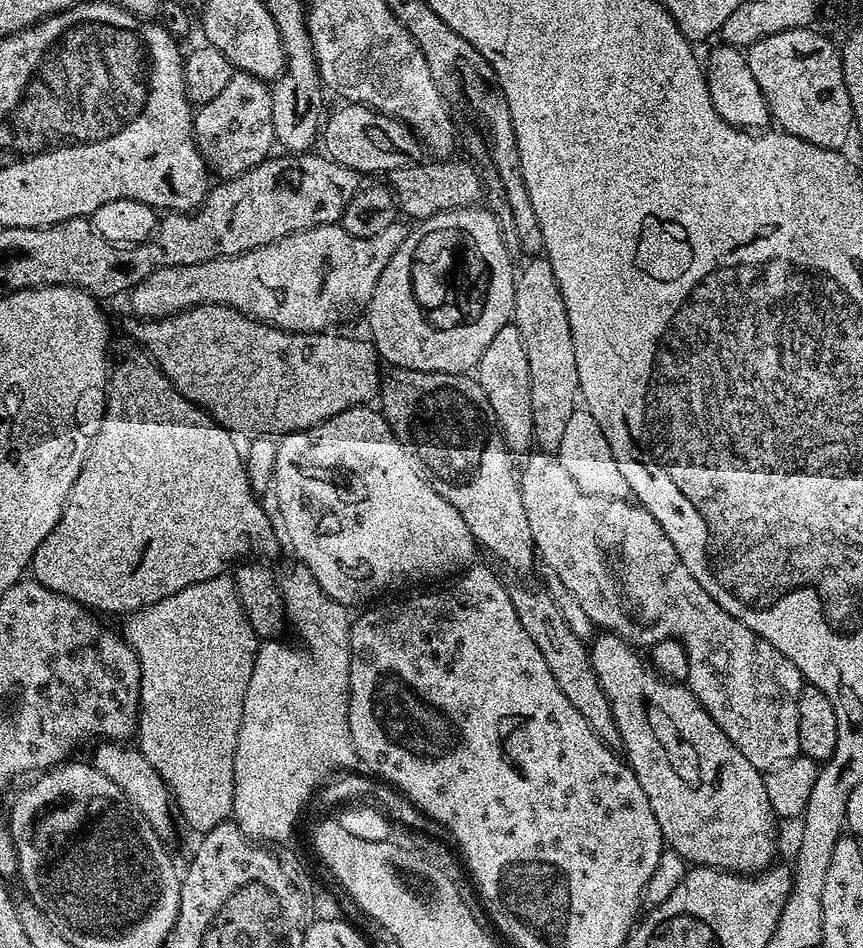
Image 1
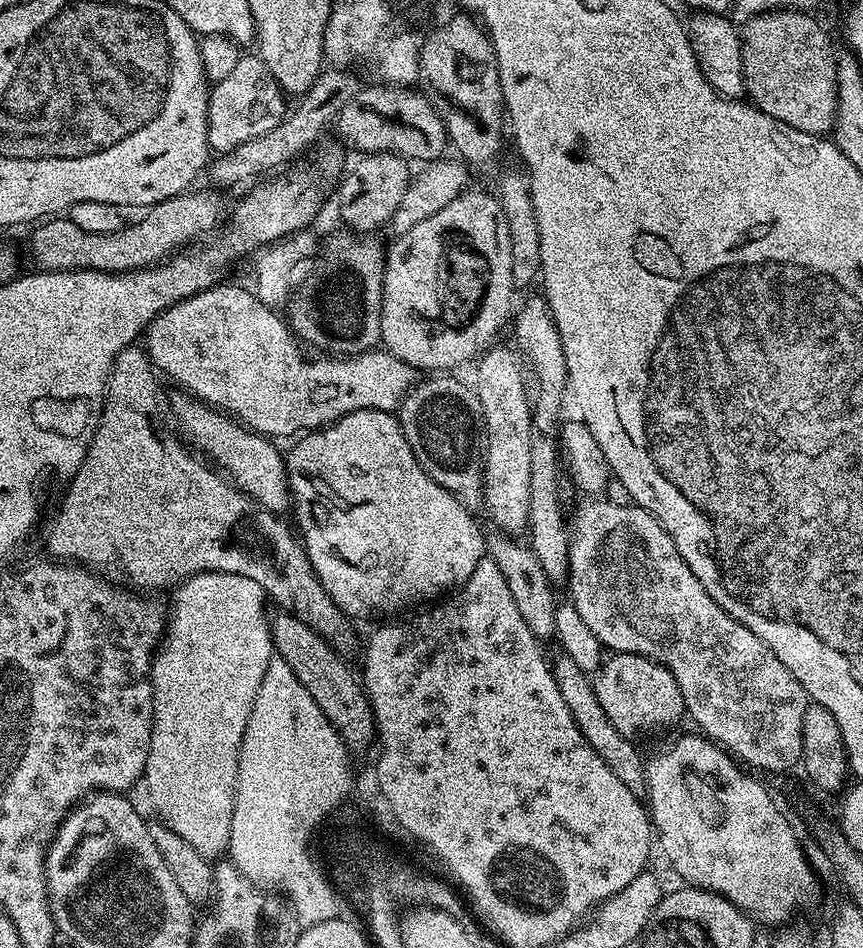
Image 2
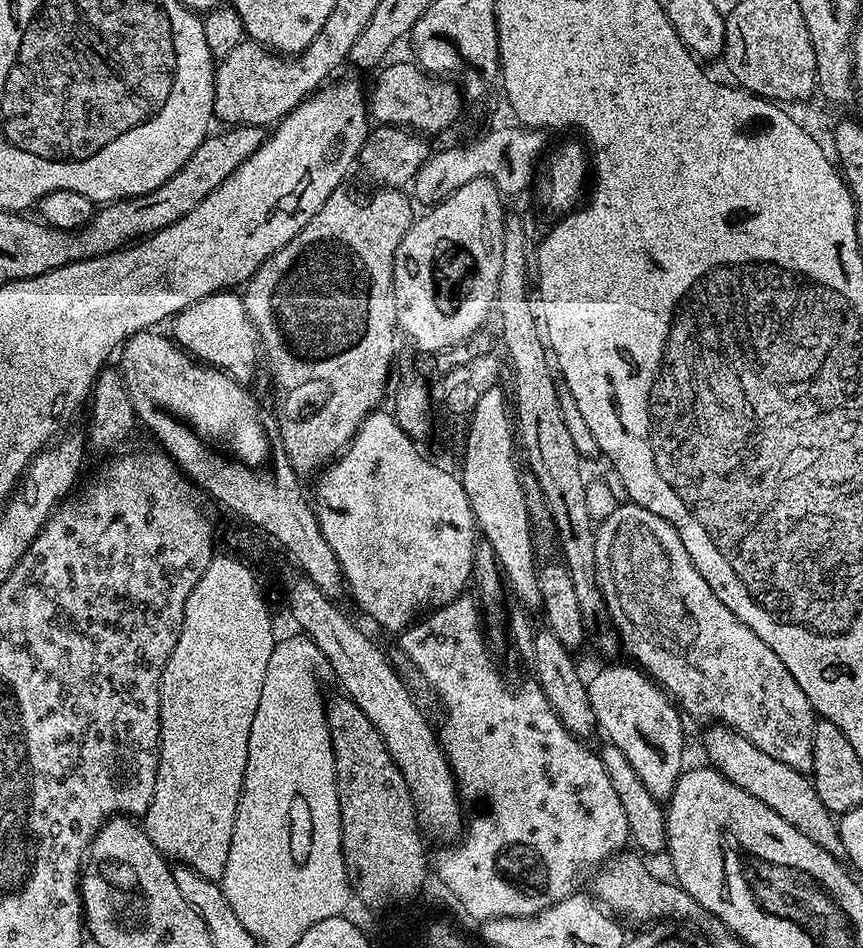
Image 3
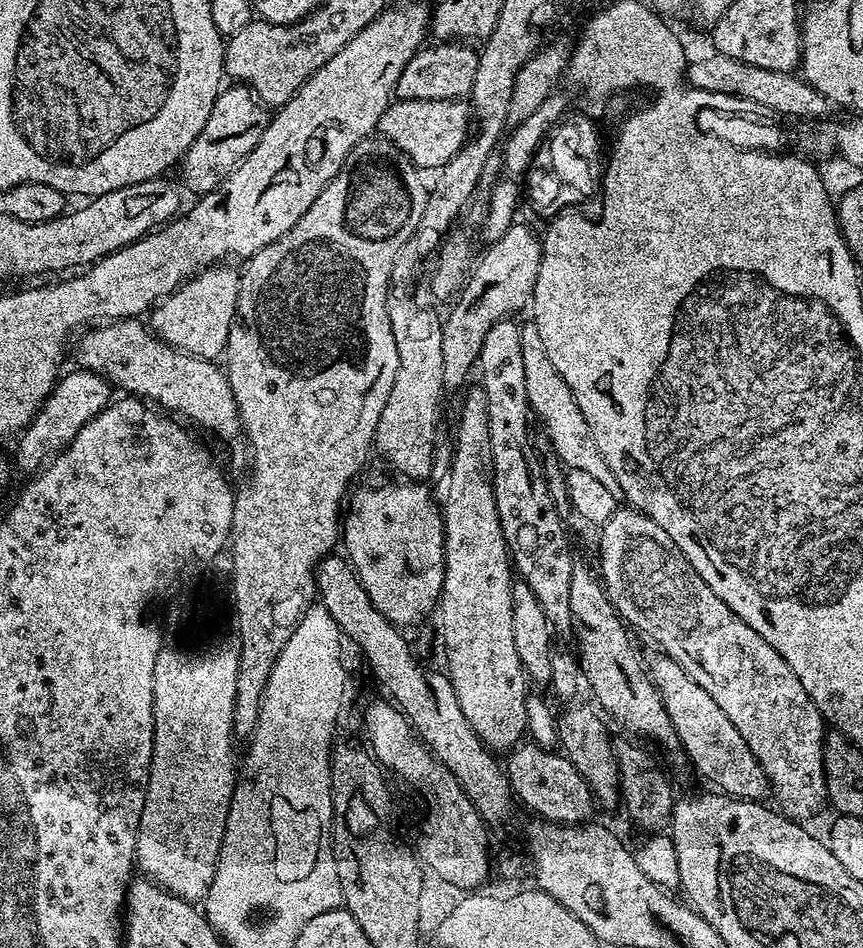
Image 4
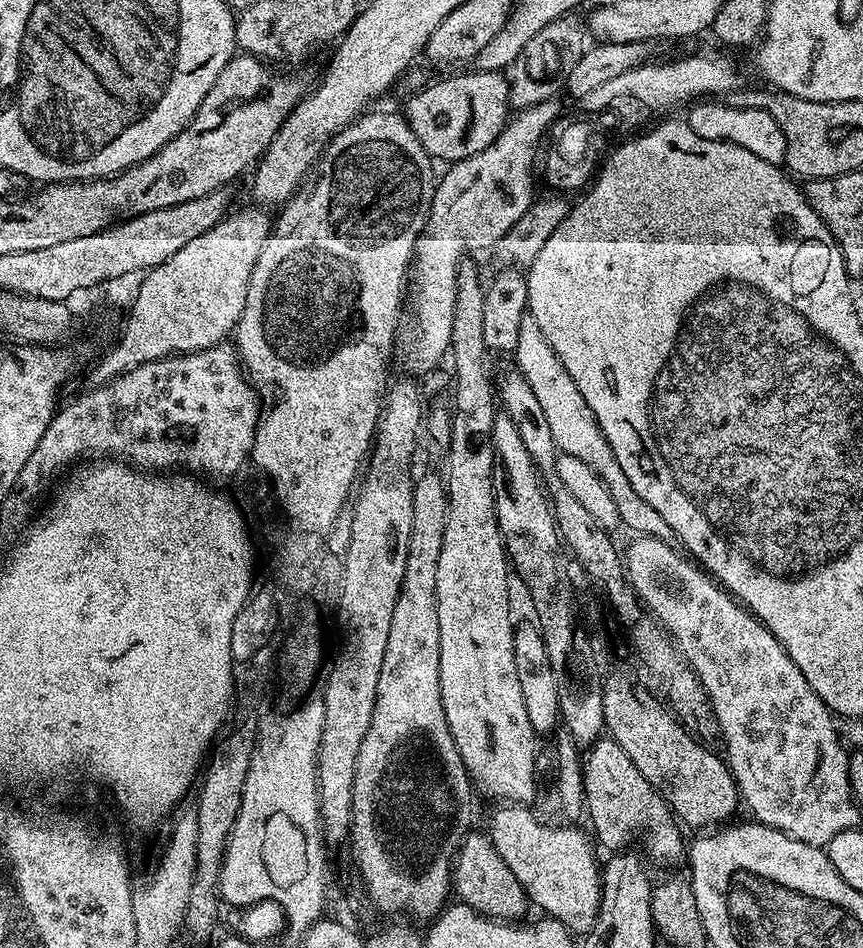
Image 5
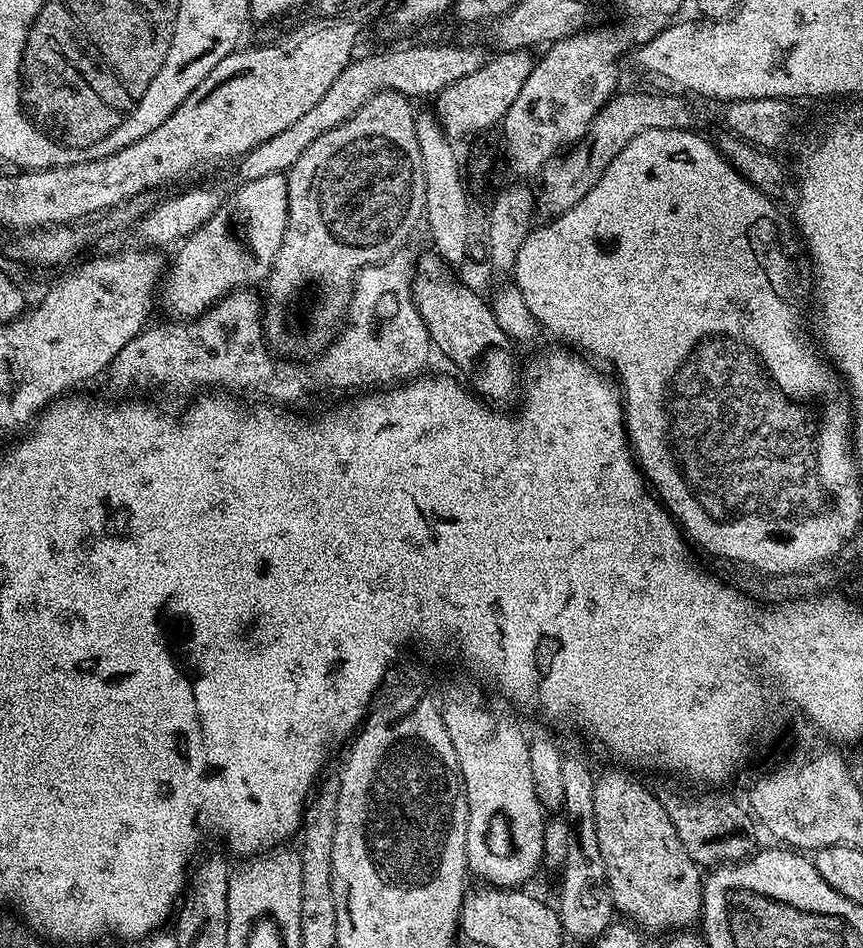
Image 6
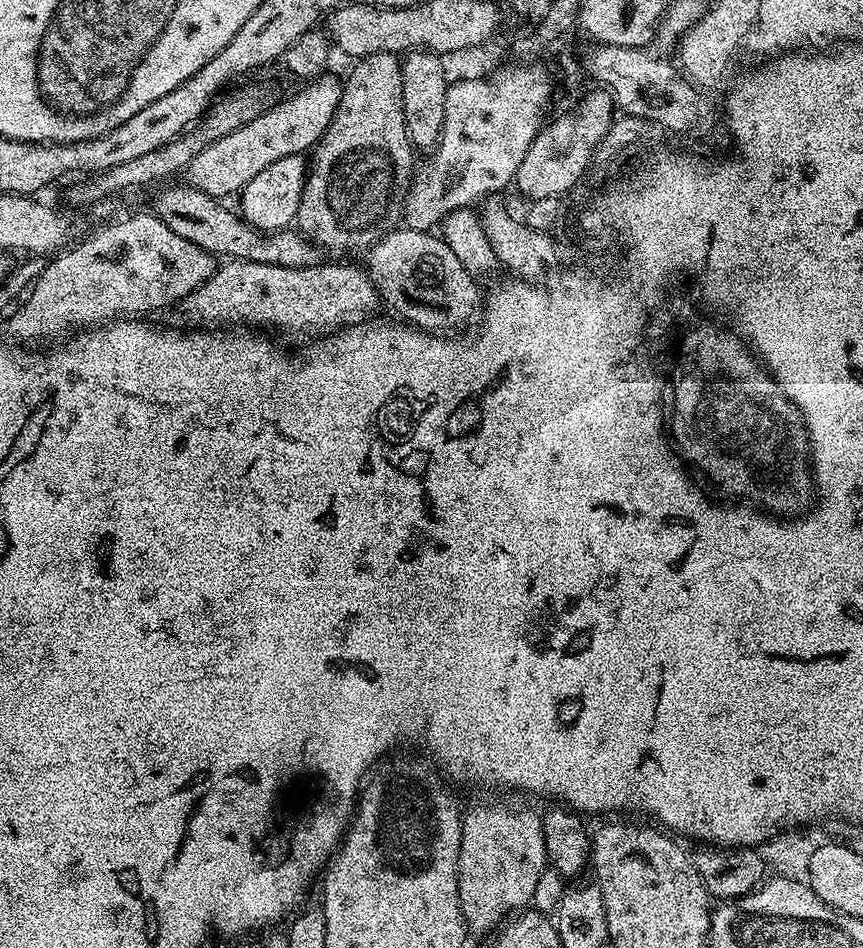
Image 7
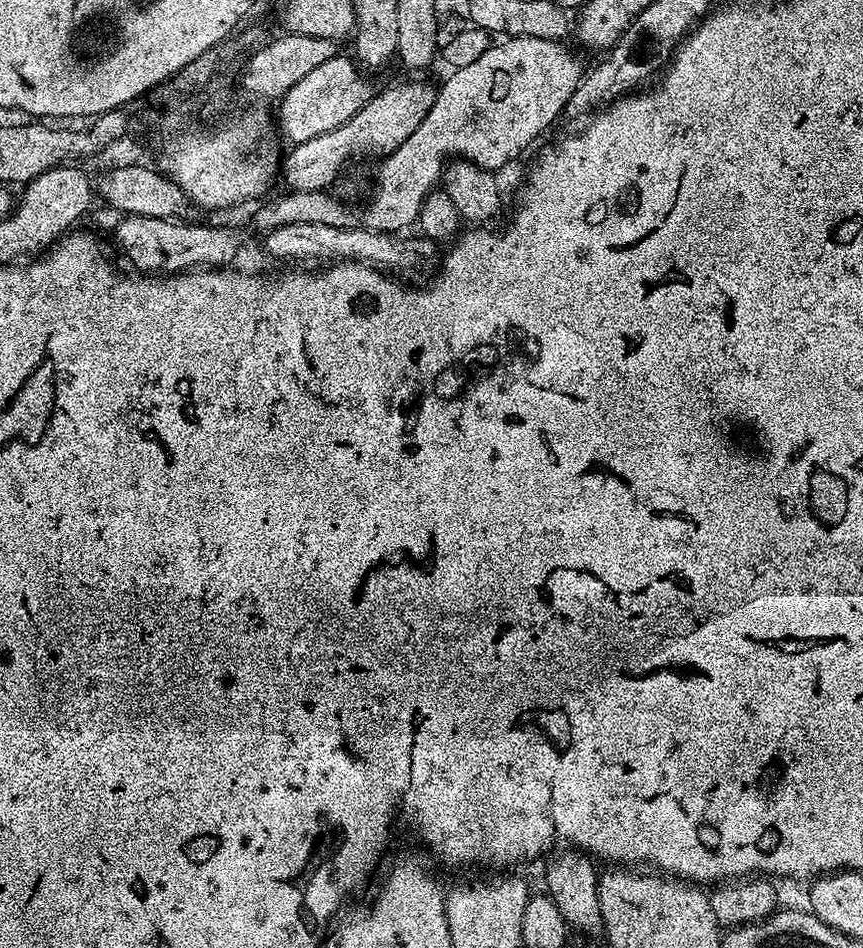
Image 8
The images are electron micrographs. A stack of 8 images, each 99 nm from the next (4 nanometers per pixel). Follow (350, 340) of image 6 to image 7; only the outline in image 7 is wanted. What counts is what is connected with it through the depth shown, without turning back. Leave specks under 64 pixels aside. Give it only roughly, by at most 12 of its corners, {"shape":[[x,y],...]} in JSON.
{"shape":[[228,258],[184,297],[192,326],[361,323],[367,271]]}

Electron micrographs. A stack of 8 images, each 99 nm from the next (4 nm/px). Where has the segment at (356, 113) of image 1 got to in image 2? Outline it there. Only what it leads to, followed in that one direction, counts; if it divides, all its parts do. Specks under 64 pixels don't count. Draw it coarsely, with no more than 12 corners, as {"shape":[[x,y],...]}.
{"shape":[[361,87],[334,128],[357,153],[441,159],[450,144],[422,91]]}

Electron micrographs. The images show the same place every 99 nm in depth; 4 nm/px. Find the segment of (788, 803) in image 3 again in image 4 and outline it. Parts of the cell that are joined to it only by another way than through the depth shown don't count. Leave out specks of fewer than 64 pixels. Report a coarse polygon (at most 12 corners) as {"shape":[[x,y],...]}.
{"shape":[[661,652],[646,667],[681,749],[723,795],[768,776],[734,722]]}

